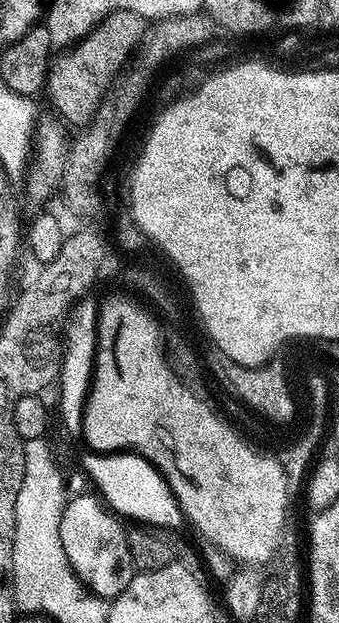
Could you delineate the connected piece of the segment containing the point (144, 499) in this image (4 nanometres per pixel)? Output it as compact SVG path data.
M94 451L84 452L83 469L91 476L91 481L96 485L98 496L120 518L128 519L132 517L132 522L142 523L147 527L154 527L159 531L167 531L163 529L179 529L184 528L185 518L179 509L179 501L173 495L173 491L167 485L167 480L164 479L163 474L151 464L150 461L145 460L142 456L134 451L116 451L113 453L96 453Z

